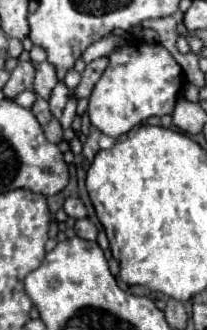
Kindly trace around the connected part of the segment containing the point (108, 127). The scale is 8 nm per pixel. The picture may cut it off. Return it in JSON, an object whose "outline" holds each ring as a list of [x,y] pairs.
{"outline":[[[145,41],[127,43],[125,47],[109,55],[109,67],[105,69],[89,97],[91,125],[101,133],[117,139],[135,125],[143,123],[147,117],[163,117],[167,113],[173,113],[181,89],[183,71],[163,45],[151,45]]]}

